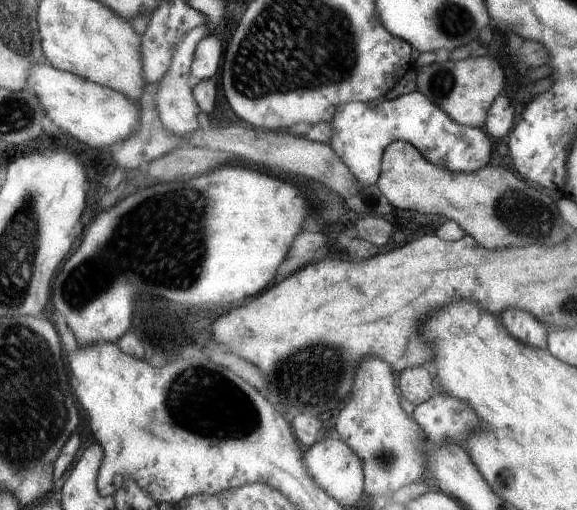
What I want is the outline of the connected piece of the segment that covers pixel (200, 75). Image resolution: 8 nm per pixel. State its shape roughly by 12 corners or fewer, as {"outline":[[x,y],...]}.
{"outline":[[210,34],[196,48],[192,75],[201,81],[221,68],[225,44]]}

